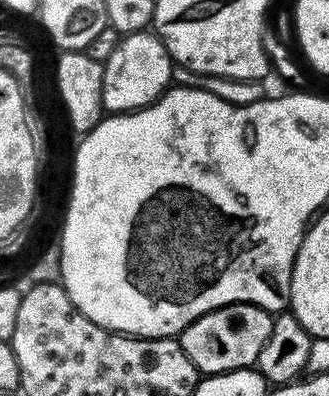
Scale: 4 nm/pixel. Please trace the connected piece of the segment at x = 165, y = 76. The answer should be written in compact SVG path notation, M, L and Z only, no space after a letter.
M153 31L121 37L116 50L103 63L103 109L110 114L121 114L156 103L171 87L174 70L168 50Z

